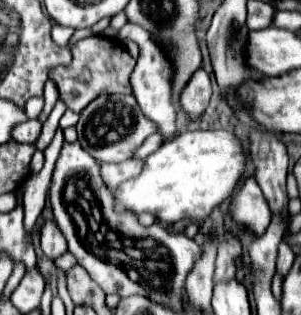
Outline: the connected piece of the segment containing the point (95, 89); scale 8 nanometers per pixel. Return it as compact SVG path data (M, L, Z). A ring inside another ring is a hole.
M91 35L75 43L71 53L73 53L73 61L69 65L57 65L53 67L53 71L49 71L49 79L57 85L59 99L67 105L67 109L81 113L99 95L131 93L129 75L135 67L135 59L127 53L127 49L117 39L105 35Z

